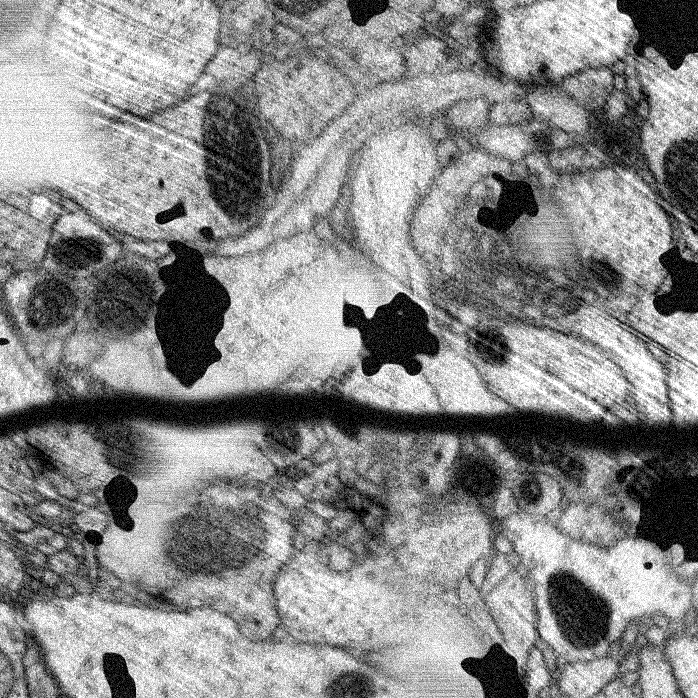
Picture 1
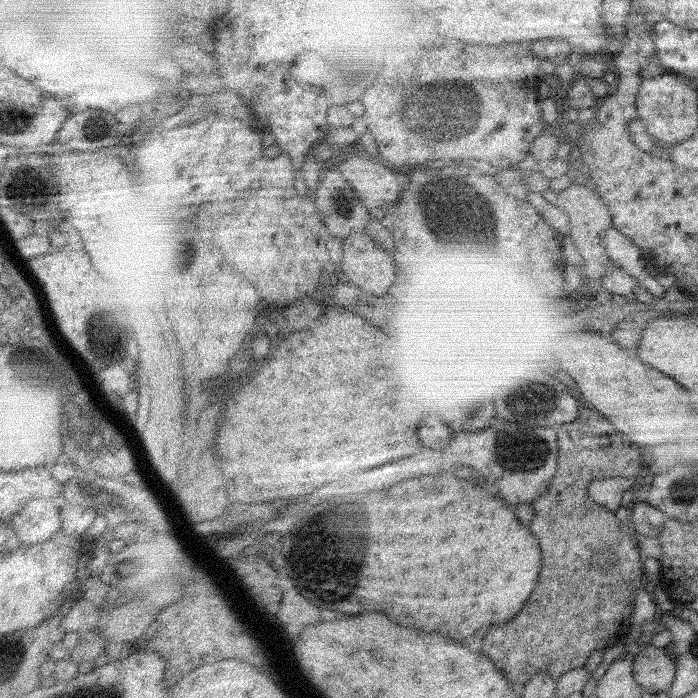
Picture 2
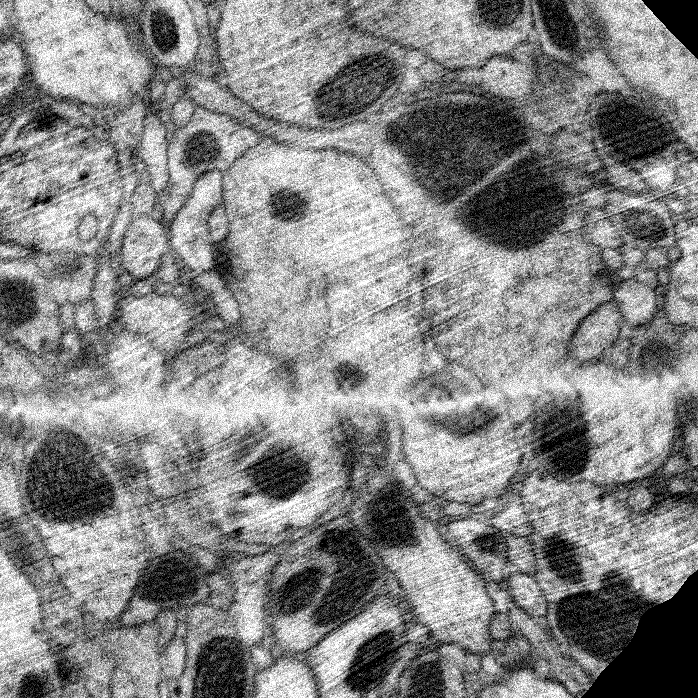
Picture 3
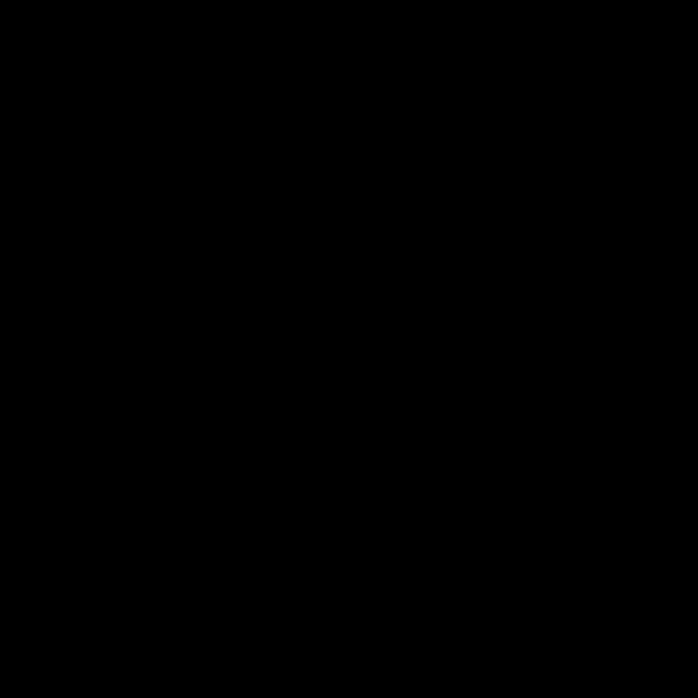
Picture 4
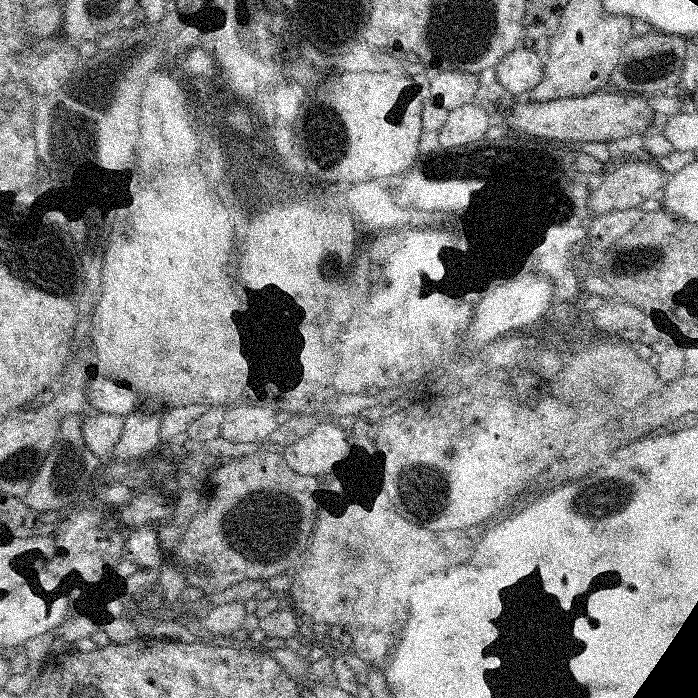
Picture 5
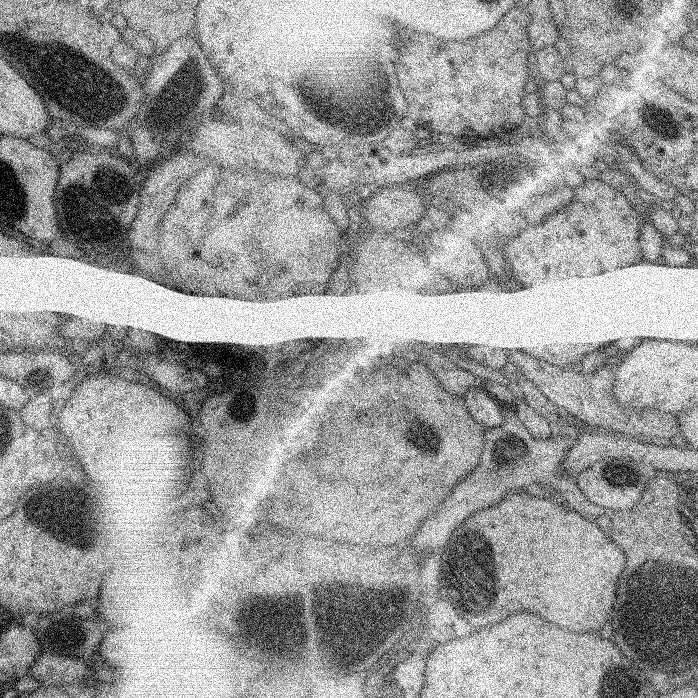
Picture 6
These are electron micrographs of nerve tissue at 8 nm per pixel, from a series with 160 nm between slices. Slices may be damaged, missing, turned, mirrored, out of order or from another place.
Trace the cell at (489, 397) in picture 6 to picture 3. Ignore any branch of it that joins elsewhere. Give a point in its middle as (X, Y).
(188, 236)

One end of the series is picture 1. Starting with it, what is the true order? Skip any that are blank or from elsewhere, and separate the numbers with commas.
1, 2, 5, 6, 3

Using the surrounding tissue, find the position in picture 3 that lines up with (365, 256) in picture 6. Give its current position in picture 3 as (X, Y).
(182, 351)

